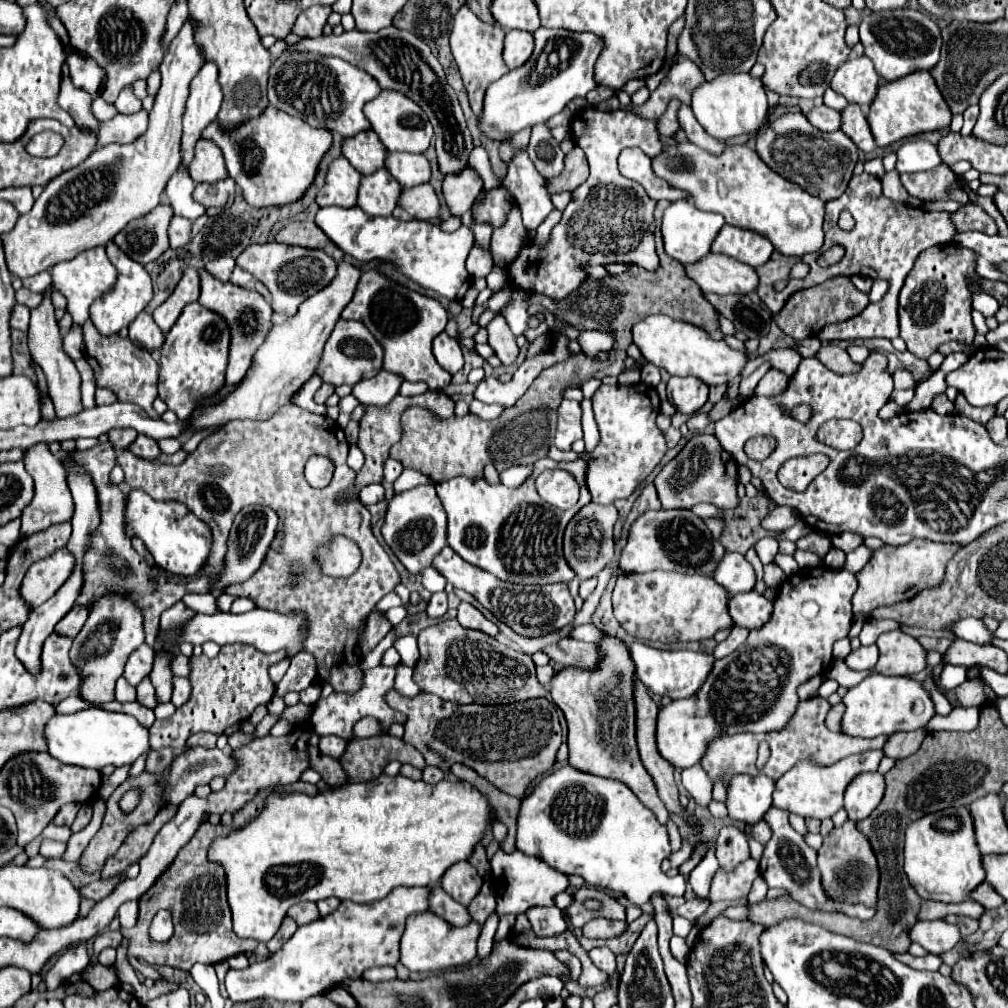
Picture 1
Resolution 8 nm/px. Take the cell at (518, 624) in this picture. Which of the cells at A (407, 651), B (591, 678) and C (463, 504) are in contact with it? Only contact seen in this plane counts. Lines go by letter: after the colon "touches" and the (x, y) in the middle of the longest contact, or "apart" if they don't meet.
A: apart
B: apart
C: touches (496, 576)

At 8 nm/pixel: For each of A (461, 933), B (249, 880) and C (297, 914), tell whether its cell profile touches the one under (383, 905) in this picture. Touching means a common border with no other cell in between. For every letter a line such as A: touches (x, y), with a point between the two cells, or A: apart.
A: touches (403, 931)
B: touches (386, 894)
C: touches (309, 922)

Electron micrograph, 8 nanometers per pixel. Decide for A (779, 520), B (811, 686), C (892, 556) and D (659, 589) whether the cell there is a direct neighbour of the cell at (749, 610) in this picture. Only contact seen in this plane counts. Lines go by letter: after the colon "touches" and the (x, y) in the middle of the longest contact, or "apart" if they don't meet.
A: apart
B: apart
C: apart
D: touches (729, 613)

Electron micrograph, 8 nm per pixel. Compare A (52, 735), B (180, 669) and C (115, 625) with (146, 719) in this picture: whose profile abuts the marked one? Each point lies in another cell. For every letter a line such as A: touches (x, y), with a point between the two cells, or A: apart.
A: touches (126, 714)
B: apart
C: touches (106, 702)

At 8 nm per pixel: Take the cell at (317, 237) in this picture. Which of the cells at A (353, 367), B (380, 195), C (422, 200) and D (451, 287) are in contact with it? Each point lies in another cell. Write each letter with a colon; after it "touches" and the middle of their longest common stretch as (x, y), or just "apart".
A: apart
B: apart
C: apart
D: touches (328, 237)

